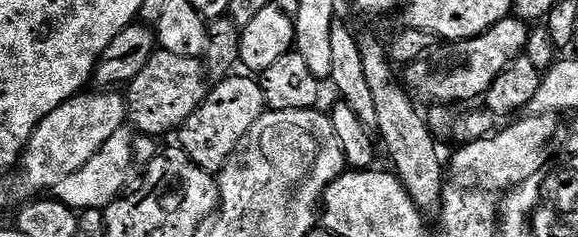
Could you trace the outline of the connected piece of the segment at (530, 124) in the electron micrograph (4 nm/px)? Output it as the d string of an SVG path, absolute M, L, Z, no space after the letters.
M532 114L522 118L521 122L512 121L509 124L512 126L505 130L499 128L486 138L460 145L451 162L449 158L450 173L452 170L460 183L488 192L507 192L529 180L529 176L548 165L547 149L559 130L560 119L553 114Z

